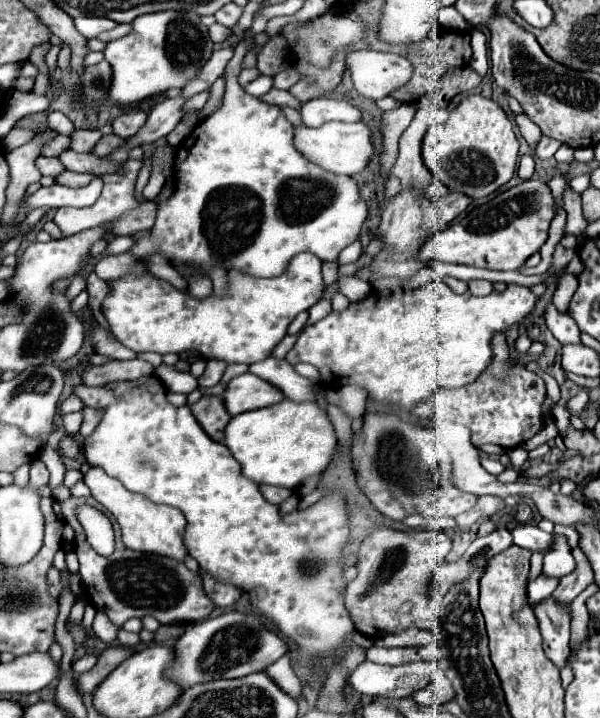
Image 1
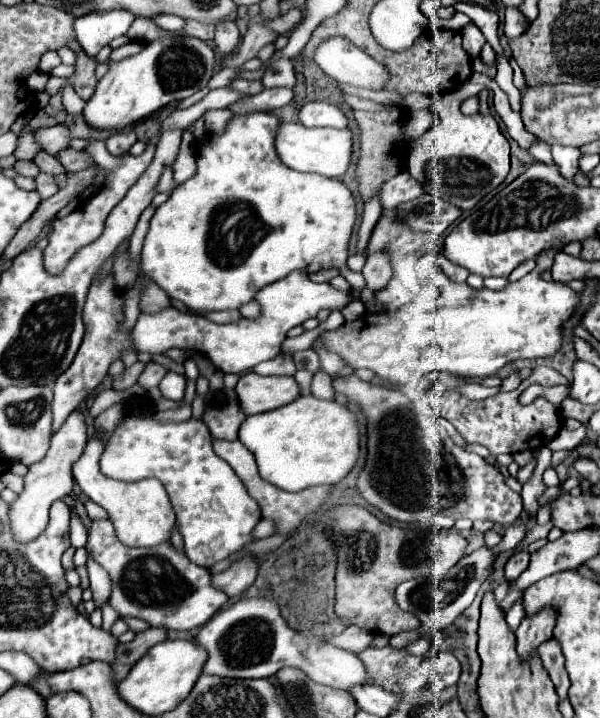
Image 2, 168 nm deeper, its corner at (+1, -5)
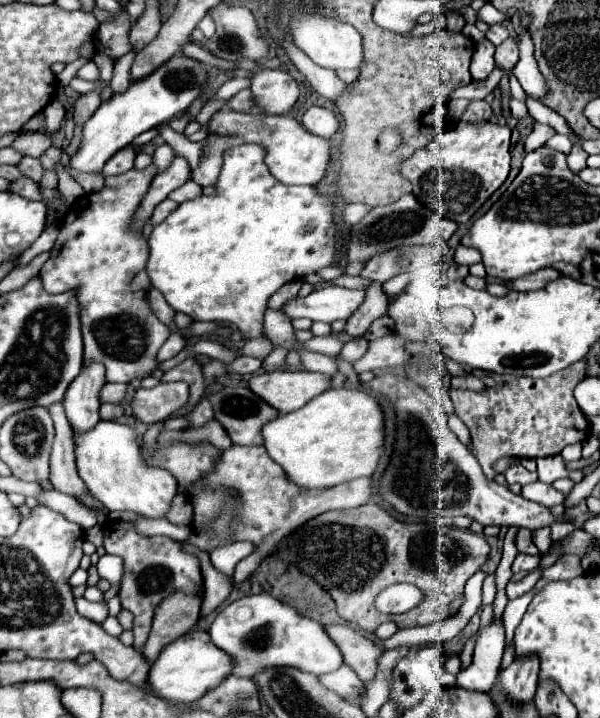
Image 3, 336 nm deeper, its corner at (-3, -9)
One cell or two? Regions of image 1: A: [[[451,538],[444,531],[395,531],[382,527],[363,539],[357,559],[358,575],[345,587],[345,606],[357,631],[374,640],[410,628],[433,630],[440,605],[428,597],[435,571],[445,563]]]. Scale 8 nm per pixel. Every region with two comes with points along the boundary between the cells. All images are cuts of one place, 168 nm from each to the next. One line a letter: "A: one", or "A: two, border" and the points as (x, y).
A: one

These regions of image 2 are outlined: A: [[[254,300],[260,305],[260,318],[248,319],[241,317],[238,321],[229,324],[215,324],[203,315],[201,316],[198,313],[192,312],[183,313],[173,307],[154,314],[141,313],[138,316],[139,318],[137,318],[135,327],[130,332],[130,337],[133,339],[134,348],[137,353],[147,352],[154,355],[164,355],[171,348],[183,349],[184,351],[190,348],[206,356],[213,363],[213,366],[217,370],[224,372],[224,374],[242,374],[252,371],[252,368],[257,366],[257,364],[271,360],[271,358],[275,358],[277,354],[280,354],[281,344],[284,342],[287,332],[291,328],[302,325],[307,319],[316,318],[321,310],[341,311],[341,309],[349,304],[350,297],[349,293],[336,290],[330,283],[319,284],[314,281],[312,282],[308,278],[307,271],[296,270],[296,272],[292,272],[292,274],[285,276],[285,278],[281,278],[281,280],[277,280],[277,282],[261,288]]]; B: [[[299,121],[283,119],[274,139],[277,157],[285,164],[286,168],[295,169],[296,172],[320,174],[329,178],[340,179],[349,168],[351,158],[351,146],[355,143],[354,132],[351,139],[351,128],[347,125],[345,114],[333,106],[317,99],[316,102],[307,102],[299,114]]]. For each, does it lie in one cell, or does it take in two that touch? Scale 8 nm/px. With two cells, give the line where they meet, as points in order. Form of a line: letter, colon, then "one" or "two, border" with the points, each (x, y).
A: one
B: two, border (298, 122), (308, 127), (348, 127)

